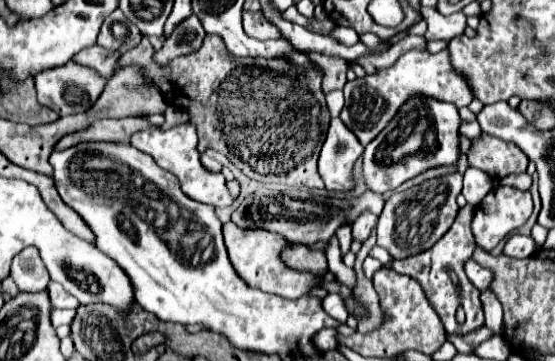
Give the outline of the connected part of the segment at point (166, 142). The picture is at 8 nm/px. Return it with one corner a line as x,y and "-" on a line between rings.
182,123
176,125
168,131
160,131
160,129
148,129
142,133
132,135
132,147
140,149
142,153
148,153
162,169
174,173
180,181
182,191
200,203
208,203
212,207
228,207
234,203
234,197
230,195
228,187
226,187
226,179
222,173
210,173
202,167
198,167
198,137
196,137
196,127
192,123

